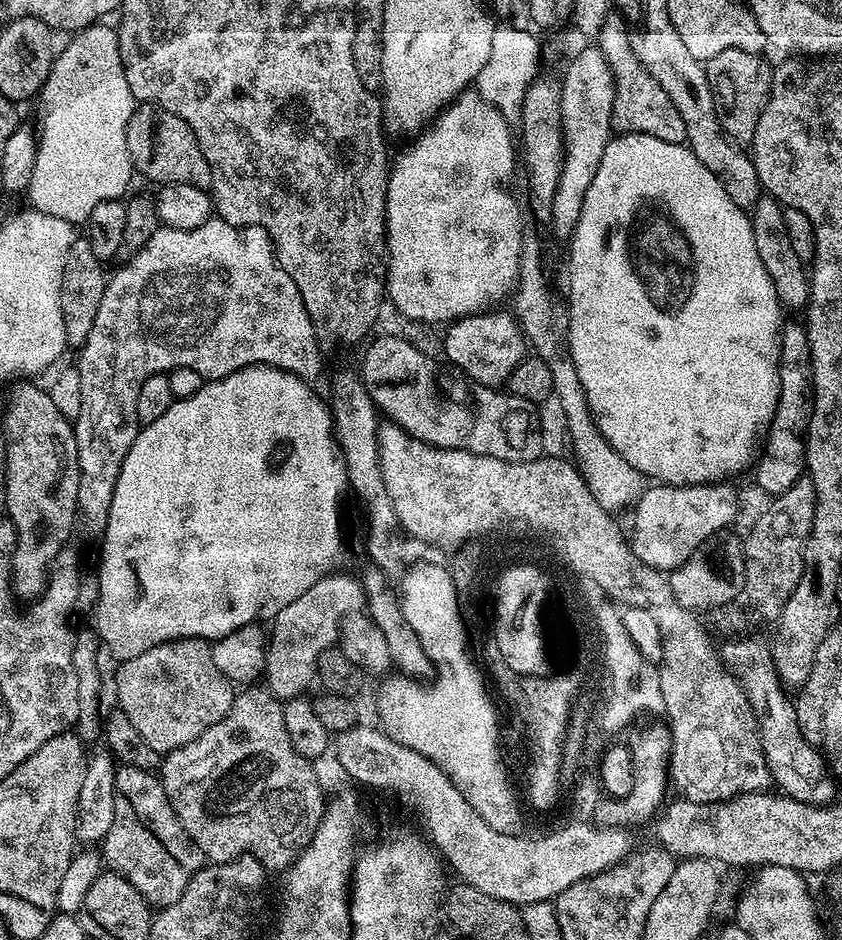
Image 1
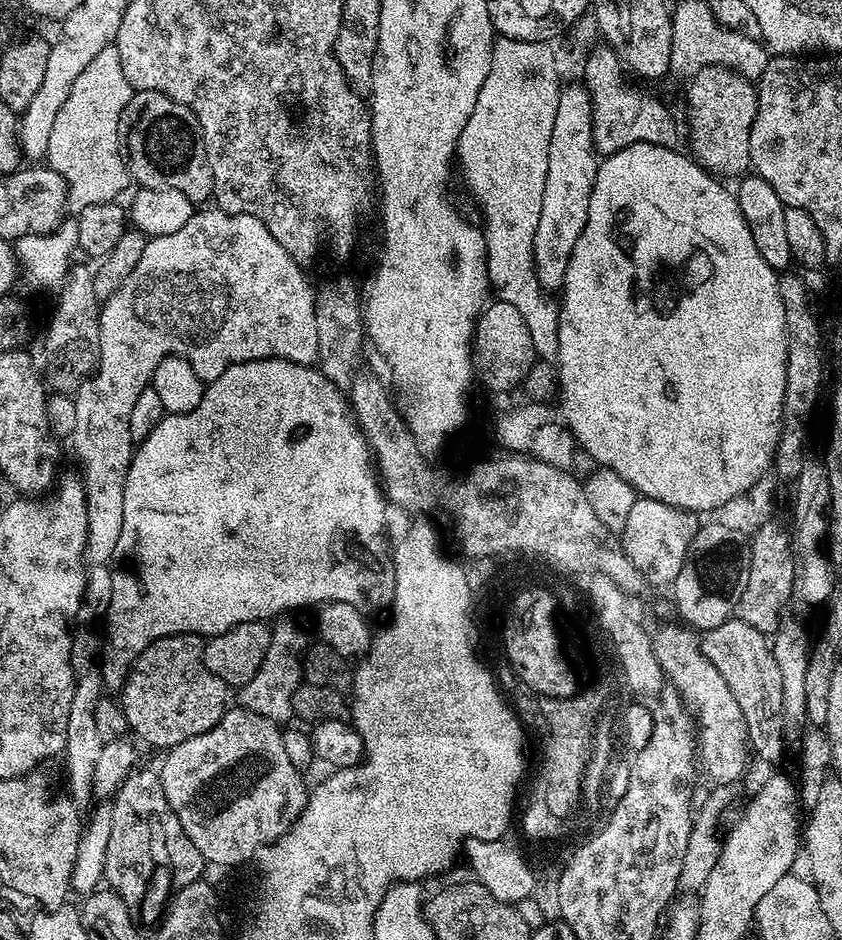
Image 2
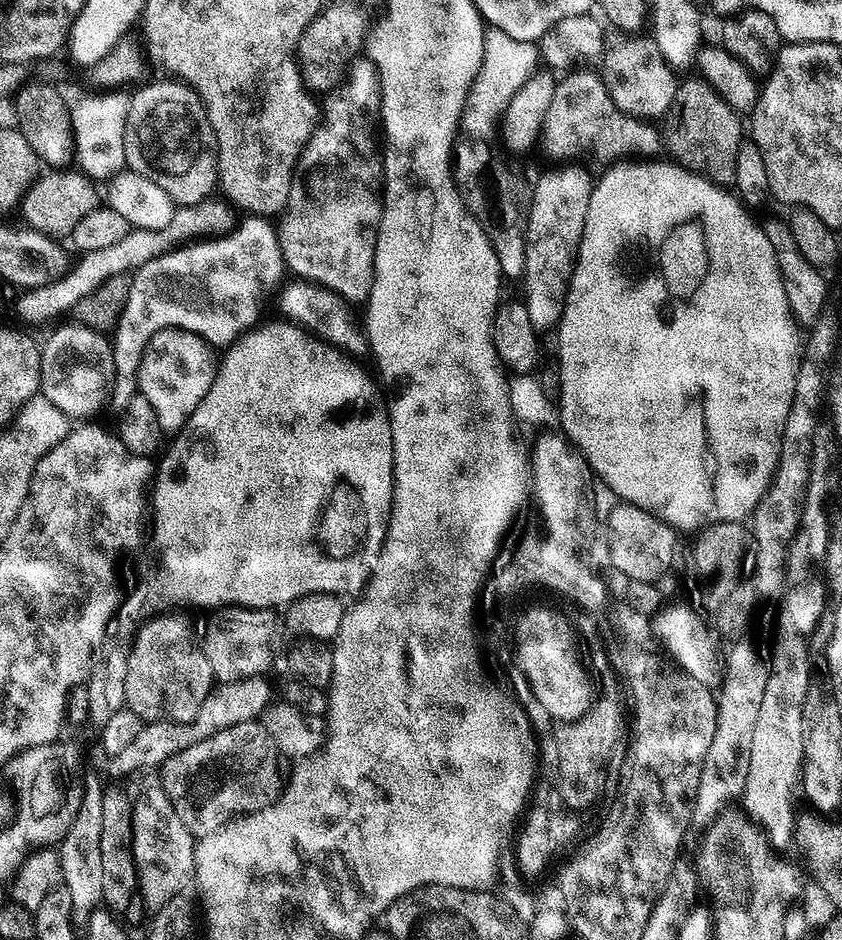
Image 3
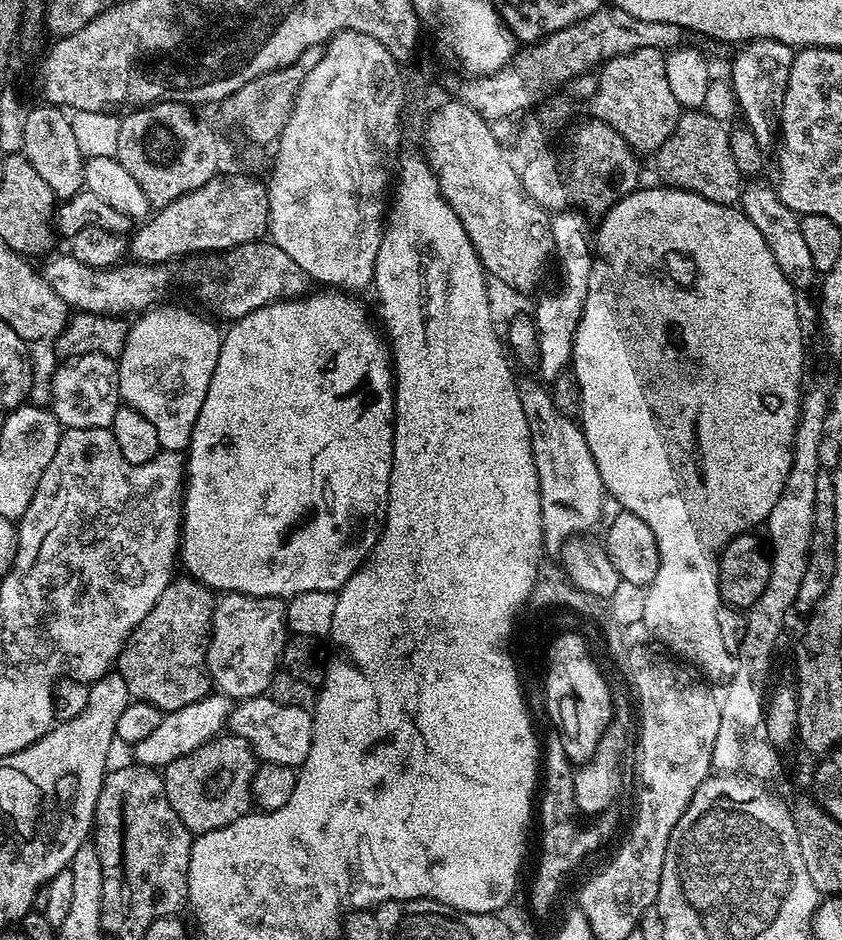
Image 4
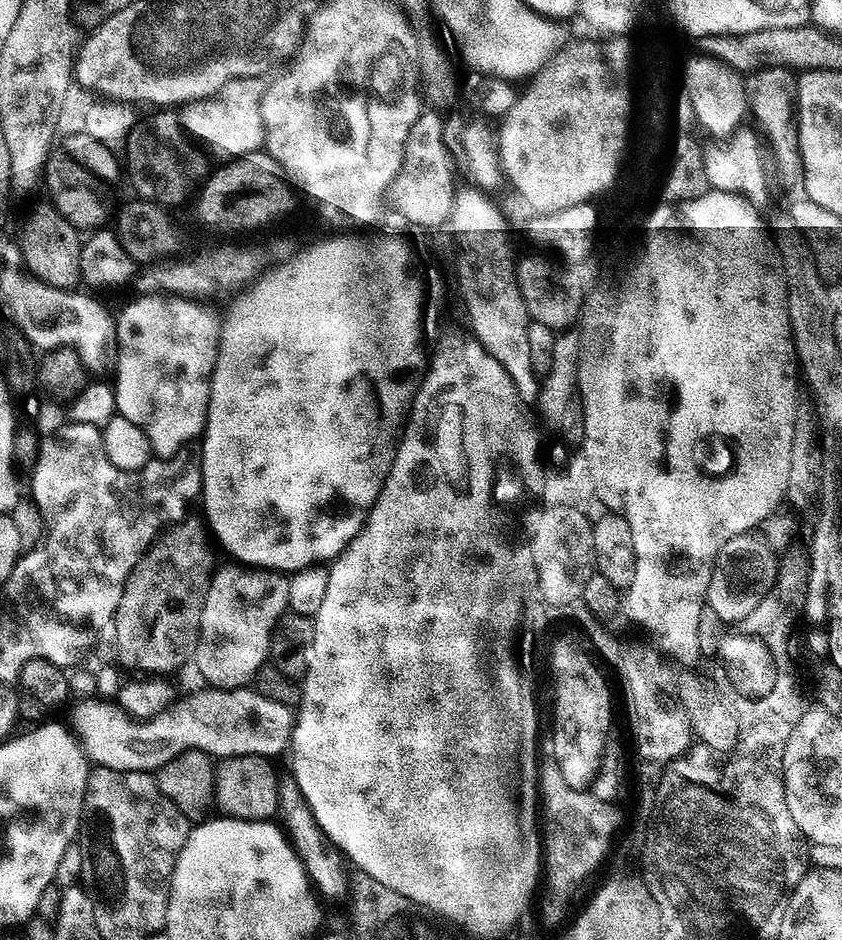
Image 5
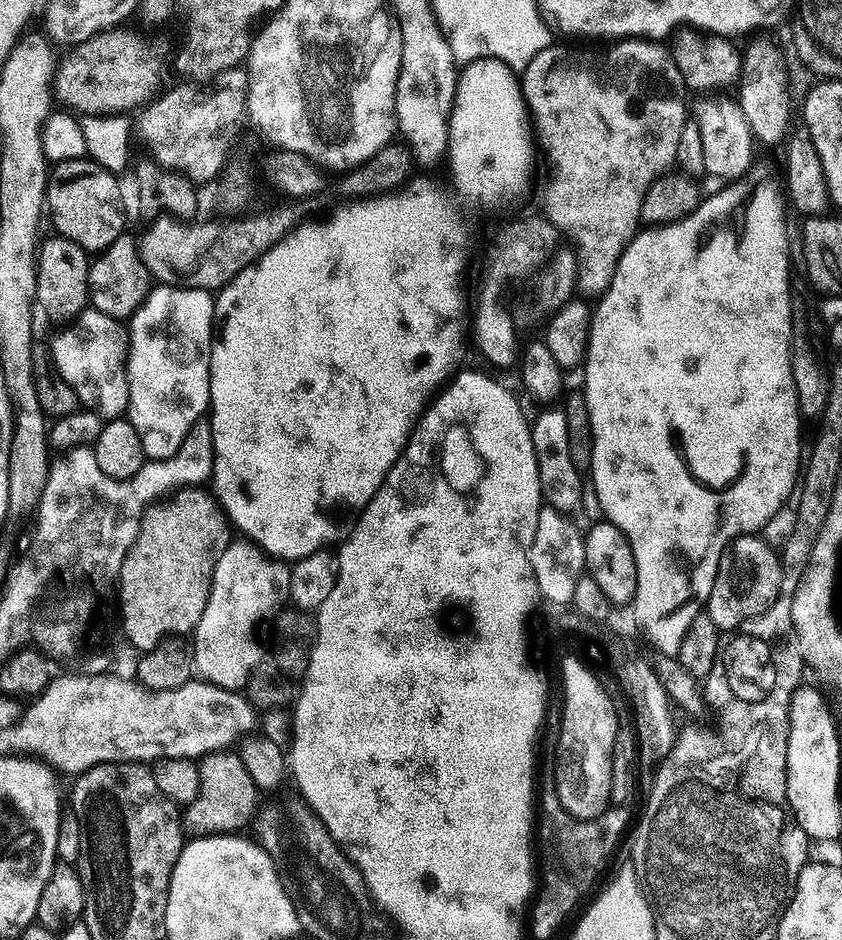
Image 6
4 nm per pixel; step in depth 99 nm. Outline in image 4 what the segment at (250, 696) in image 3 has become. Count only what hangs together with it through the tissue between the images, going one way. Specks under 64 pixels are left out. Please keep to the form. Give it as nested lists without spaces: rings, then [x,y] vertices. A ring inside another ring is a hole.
[[[216,690],[198,702],[190,702],[190,706],[163,713],[157,728],[148,737],[142,738],[142,742],[134,745],[135,763],[142,764],[145,768],[163,770],[170,762],[198,750],[207,740],[214,740],[221,735],[226,717],[233,707],[233,701],[223,692]]]

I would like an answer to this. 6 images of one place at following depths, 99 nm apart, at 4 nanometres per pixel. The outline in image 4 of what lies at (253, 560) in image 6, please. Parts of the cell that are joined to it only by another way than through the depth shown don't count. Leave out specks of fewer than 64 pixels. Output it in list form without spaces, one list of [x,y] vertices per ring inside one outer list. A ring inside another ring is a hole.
[[[230,592],[221,595],[215,601],[212,610],[212,622],[210,625],[210,635],[206,641],[206,667],[211,683],[215,685],[219,691],[223,692],[225,696],[231,698],[233,701],[239,702],[241,700],[249,700],[252,696],[262,696],[267,693],[270,686],[271,676],[277,672],[278,665],[281,663],[284,654],[284,642],[288,639],[290,633],[288,631],[288,623],[284,621],[284,610],[286,604],[283,599],[274,596],[247,596],[241,592]]]

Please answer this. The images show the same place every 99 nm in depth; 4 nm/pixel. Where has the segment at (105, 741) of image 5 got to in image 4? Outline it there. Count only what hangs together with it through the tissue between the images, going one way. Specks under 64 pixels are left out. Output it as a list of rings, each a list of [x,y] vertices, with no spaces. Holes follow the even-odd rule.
[[[267,694],[239,701],[226,717],[226,728],[231,735],[243,738],[257,757],[269,764],[285,764],[296,770],[310,754],[311,711],[294,704],[280,705]]]

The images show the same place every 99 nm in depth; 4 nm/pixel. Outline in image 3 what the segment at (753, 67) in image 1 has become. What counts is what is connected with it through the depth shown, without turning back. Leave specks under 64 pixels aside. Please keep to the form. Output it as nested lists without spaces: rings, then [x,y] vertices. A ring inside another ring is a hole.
[[[703,78],[692,80],[676,93],[676,121],[666,128],[666,152],[687,172],[701,176],[711,184],[732,186],[736,182],[738,150],[742,143],[738,113]]]

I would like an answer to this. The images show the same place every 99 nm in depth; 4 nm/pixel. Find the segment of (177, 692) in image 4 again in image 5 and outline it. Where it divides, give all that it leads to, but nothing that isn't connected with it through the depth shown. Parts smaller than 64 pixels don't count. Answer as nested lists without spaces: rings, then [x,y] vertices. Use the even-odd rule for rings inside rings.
[[[185,518],[180,523],[165,528],[156,537],[156,543],[140,559],[138,566],[134,566],[122,592],[122,602],[118,602],[114,621],[116,644],[120,647],[125,662],[137,664],[144,671],[141,673],[172,674],[168,672],[178,671],[187,660],[189,663],[190,657],[195,653],[196,643],[200,640],[202,610],[206,594],[210,590],[214,563],[212,564],[213,545],[210,543],[209,533],[205,525],[197,520]]]

